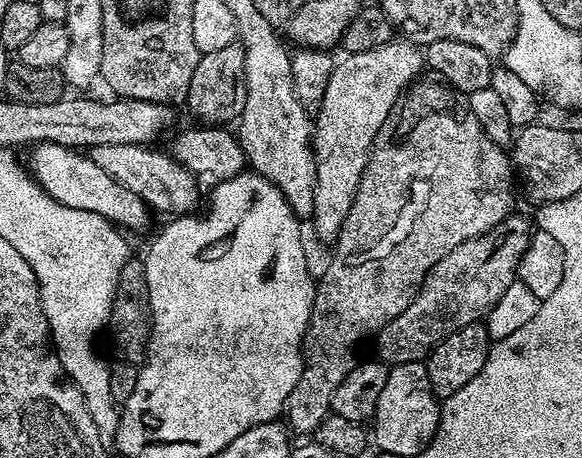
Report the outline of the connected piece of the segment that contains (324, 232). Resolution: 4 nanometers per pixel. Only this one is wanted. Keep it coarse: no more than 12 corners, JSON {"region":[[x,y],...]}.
{"region":[[405,40],[344,55],[311,126],[311,221],[351,212],[391,108],[424,67]]}

